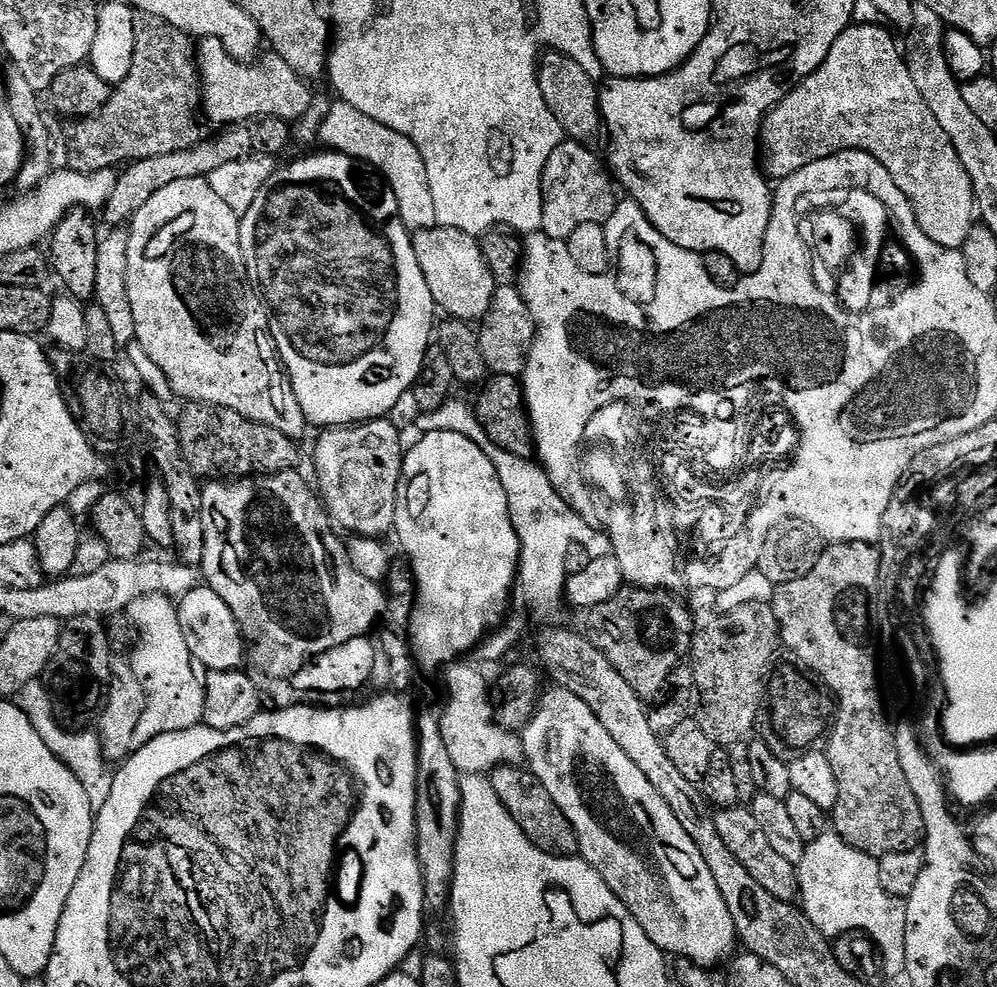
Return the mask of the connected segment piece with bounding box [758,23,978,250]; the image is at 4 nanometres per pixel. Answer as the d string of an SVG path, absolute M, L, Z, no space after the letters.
M849 24L834 46L830 46L830 54L826 54L822 66L791 89L784 101L765 115L758 137L762 145L762 164L769 177L783 178L802 170L802 166L810 166L810 162L839 152L870 154L886 166L898 190L912 203L922 234L926 234L930 242L938 242L938 246L960 250L978 216L970 174L966 174L966 166L962 166L950 138L946 138L946 130L942 130L938 118L930 114L926 98L922 98L918 86L914 86L905 53L891 35L896 37L880 24Z

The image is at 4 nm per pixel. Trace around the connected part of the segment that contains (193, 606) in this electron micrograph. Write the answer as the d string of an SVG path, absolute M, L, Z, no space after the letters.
M198 586L179 599L179 625L193 661L207 671L237 671L245 661L246 645L230 606L212 588Z

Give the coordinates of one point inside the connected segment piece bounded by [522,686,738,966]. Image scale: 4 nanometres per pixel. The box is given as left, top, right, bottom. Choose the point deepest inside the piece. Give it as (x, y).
(625, 831)

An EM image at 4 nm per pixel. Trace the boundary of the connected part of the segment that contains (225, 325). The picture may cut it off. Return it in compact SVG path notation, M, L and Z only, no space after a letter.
M203 176L186 178L182 182L170 182L170 186L158 190L158 194L154 194L154 198L150 198L150 202L146 202L146 206L142 206L142 210L136 212L127 229L128 249L126 250L126 290L130 294L130 310L134 310L135 343L146 350L151 361L162 370L163 374L166 374L167 381L181 401L229 408L254 422L274 426L274 430L282 430L282 434L300 442L303 441L304 428L306 429L302 406L298 406L298 398L288 382L280 353L276 350L276 343L272 341L265 305L248 280L246 262L240 245L240 222L241 217L237 216L234 210L230 210L230 206L226 206L226 202L218 198L218 194L214 194L214 190Z

